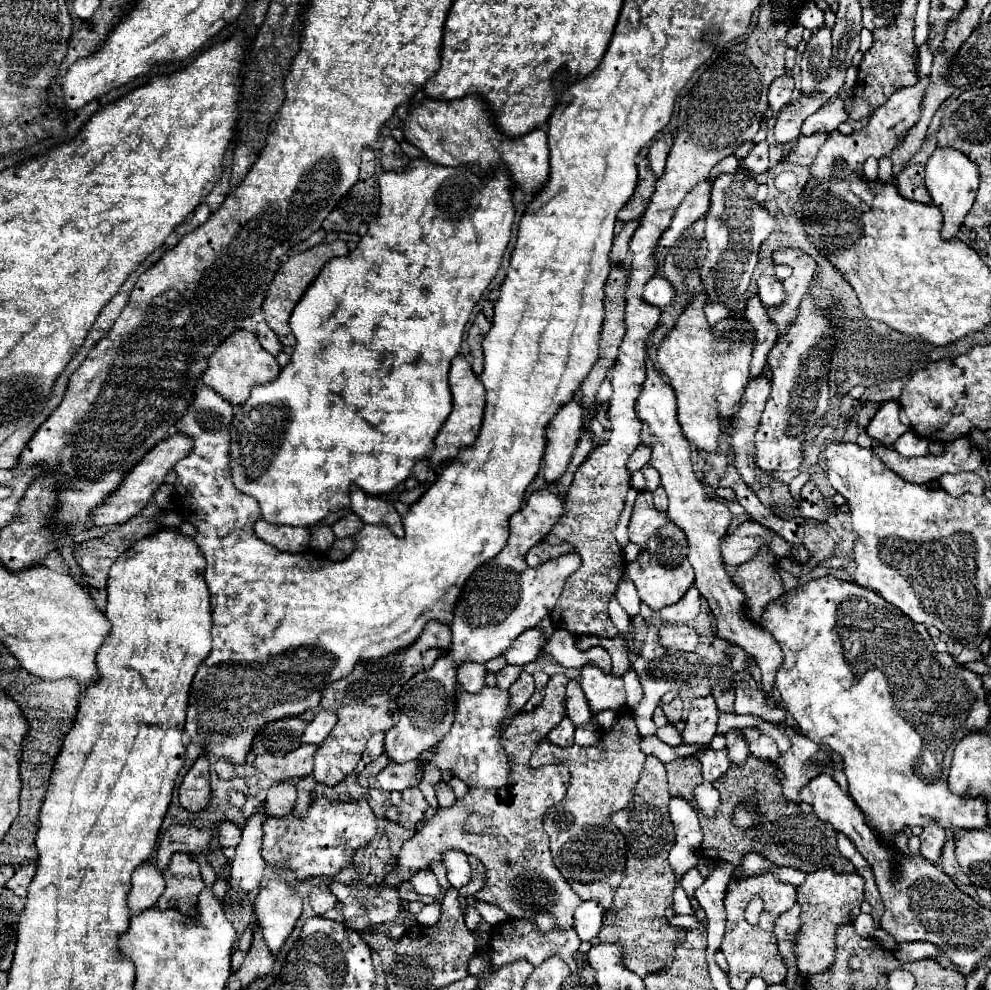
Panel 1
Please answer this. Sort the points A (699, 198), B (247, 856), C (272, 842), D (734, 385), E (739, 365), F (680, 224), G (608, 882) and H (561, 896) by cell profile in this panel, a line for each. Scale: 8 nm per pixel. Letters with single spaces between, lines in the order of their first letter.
A F
B
C
D E
G
H

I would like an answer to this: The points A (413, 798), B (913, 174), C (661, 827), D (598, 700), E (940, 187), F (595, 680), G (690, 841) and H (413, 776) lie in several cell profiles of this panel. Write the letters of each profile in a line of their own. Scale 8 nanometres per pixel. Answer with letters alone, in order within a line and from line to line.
A
B
C
D F
E
G
H

